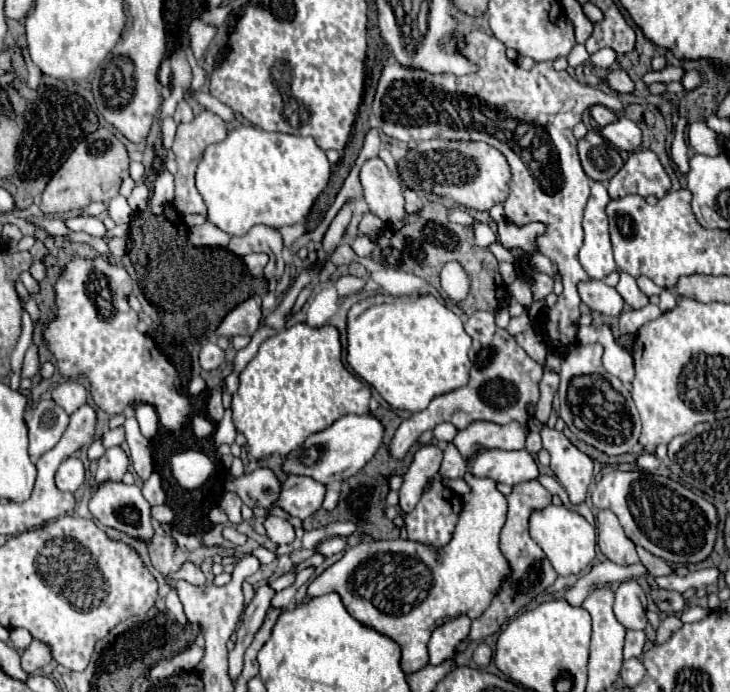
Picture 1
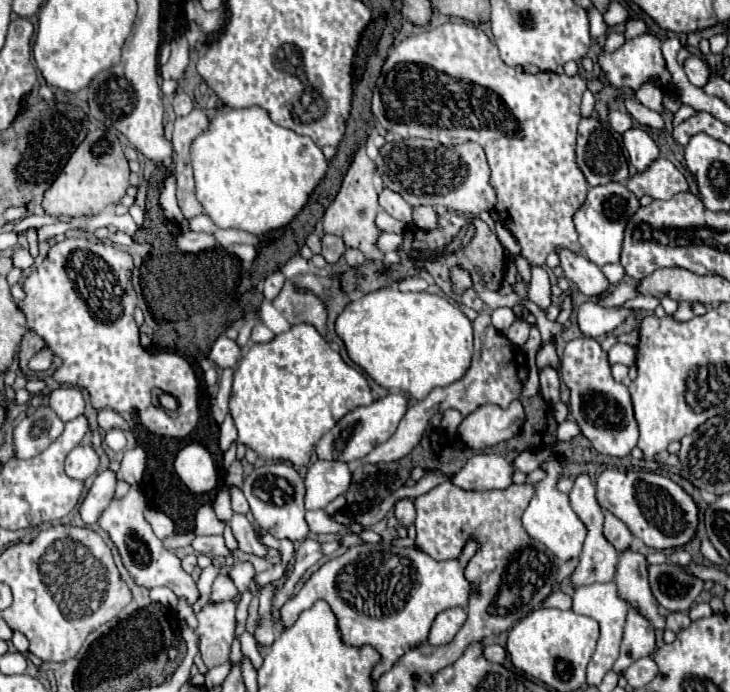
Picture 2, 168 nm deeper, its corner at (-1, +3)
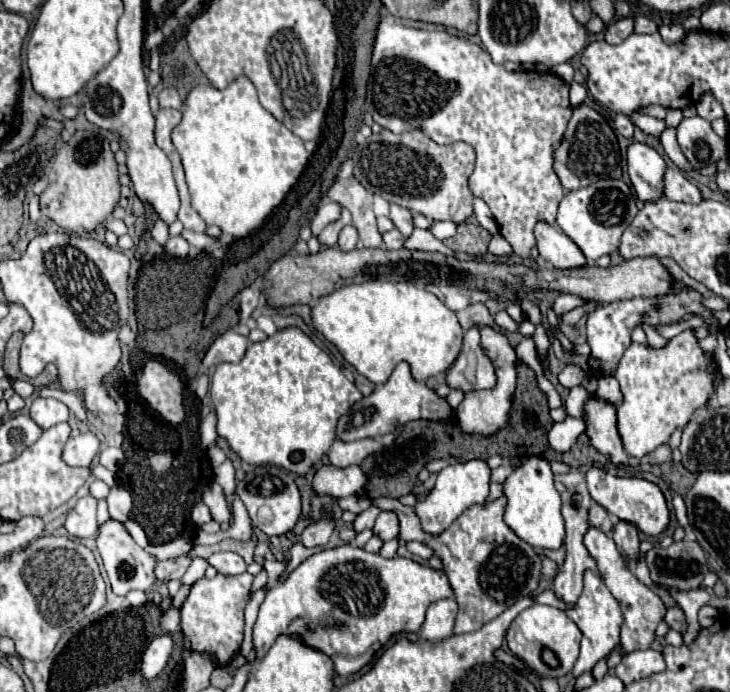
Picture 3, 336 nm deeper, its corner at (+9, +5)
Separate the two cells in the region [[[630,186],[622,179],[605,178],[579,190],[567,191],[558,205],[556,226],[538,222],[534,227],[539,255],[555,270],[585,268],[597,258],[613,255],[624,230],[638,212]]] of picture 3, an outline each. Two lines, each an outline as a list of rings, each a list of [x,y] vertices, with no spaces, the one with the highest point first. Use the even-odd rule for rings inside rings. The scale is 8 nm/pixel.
[[[605,178],[579,190],[567,191],[558,205],[555,225],[564,232],[586,257],[589,265],[597,258],[613,255],[624,230],[638,212],[630,186],[622,179]]]
[[[538,222],[534,234],[539,255],[555,270],[585,268],[589,265],[580,248],[559,227]]]

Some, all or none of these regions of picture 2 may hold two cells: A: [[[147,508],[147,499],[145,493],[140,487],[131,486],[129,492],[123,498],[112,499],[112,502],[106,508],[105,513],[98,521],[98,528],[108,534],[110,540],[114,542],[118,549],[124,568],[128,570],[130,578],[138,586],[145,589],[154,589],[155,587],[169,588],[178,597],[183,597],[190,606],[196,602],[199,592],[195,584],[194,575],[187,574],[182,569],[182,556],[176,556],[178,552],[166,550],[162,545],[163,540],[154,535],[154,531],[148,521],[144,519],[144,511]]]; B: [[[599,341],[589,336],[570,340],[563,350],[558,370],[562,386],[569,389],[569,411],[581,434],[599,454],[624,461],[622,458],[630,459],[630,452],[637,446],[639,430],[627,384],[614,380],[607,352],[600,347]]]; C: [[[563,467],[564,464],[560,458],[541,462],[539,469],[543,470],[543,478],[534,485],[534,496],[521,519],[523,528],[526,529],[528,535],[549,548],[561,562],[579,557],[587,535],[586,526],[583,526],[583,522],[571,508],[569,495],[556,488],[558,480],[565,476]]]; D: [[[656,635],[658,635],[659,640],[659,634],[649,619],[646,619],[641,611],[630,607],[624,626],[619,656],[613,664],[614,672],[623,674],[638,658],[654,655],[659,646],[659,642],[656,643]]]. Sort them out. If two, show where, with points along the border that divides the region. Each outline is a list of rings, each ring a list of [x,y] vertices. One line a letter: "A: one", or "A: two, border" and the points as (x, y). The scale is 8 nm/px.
A: one
B: one
C: one
D: one

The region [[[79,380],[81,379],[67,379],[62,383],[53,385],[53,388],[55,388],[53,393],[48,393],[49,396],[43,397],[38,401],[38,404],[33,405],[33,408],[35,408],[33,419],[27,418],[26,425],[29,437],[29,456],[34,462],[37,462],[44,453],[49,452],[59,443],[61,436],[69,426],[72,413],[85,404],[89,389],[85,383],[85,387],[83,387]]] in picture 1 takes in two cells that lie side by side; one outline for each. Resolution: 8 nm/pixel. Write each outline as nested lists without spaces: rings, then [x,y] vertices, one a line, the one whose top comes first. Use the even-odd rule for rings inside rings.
[[[67,379],[62,383],[53,385],[53,393],[48,393],[53,401],[62,407],[70,416],[77,411],[81,405],[85,404],[89,389],[87,385],[84,386],[79,383],[77,379]]]
[[[49,396],[43,397],[33,408],[33,419],[27,418],[26,425],[29,456],[37,462],[44,453],[59,443],[69,426],[70,415]]]

